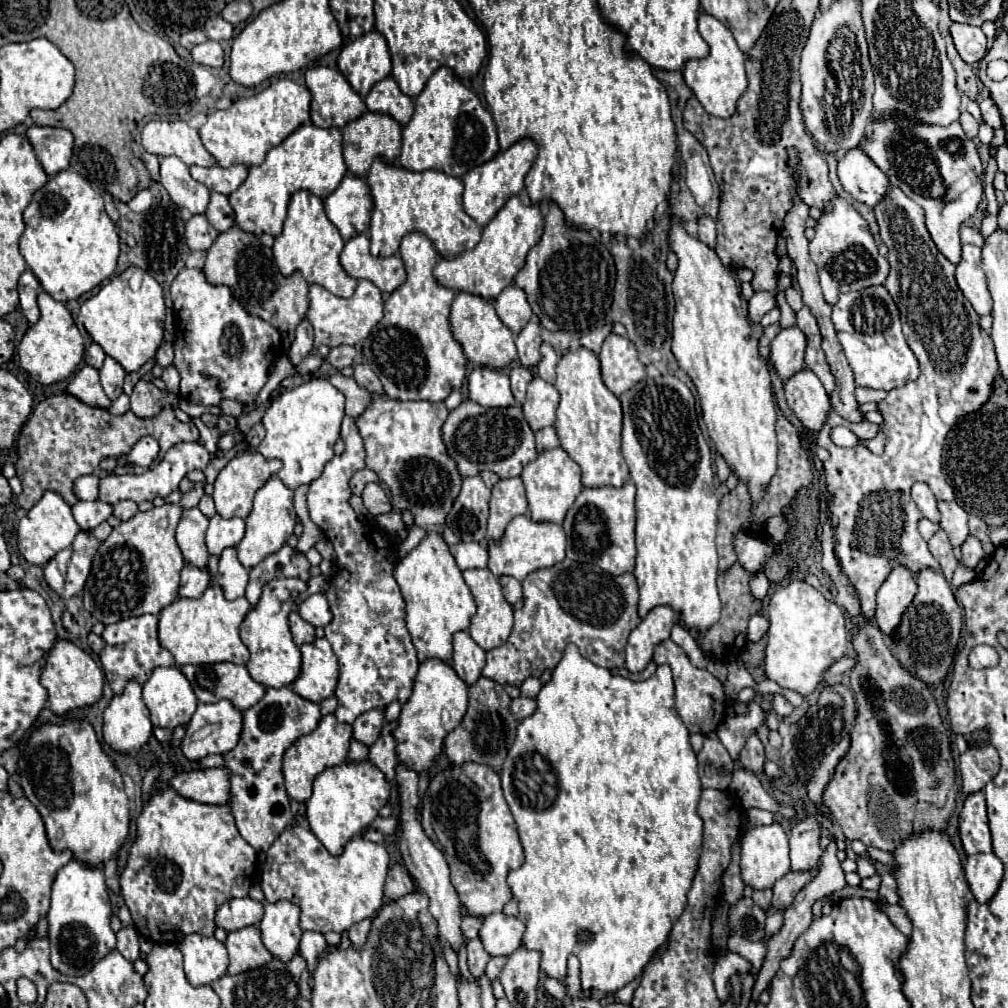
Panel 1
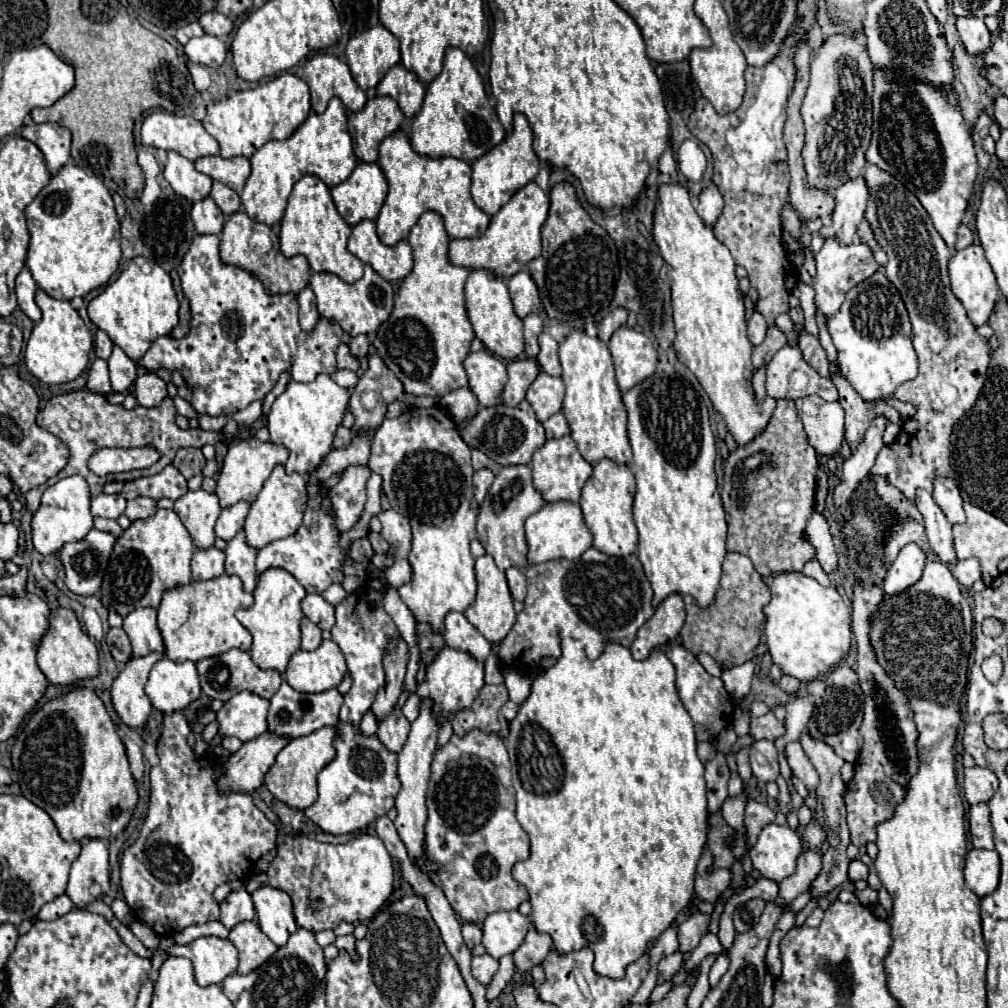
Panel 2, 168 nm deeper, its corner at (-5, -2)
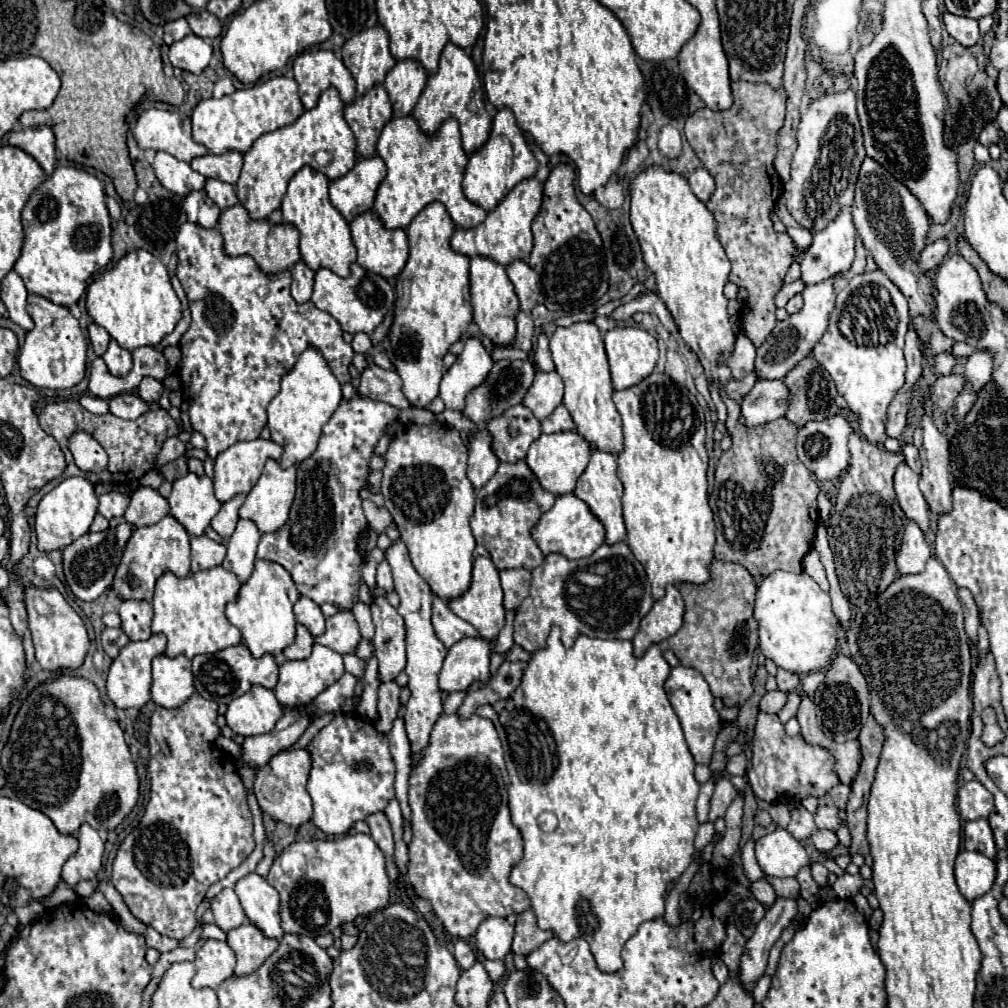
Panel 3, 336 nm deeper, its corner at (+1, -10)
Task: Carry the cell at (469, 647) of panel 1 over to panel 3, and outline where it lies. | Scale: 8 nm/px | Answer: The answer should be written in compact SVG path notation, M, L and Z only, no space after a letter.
M434 595L434 601L432 601L432 625L438 639L446 647L452 647L462 637L478 635L478 631L468 621L460 619L454 611L450 611L446 601L442 601L438 595Z

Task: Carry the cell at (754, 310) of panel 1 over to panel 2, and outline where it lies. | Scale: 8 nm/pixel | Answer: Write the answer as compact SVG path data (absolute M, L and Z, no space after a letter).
M754 311L752 319L748 321L748 337L754 345L760 345L766 337L766 329L768 329L768 323L764 319L764 315L760 311Z

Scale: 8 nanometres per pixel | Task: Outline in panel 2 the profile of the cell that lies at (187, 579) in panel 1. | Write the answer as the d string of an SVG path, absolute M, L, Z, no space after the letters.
M216 547L196 551L192 557L192 581L210 581L224 573L224 553Z

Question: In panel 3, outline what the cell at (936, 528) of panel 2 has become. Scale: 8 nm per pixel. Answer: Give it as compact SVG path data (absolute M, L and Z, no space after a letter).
M900 463L896 469L894 489L904 515L916 521L922 531L928 531L928 503L918 489L918 475L906 463Z

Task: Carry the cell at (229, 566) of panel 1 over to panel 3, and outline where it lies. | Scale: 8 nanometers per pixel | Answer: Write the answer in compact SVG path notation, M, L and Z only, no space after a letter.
M240 519L236 531L228 539L228 553L222 563L224 569L236 573L240 583L244 583L248 575L252 575L258 541L260 541L260 531L256 523L250 519Z

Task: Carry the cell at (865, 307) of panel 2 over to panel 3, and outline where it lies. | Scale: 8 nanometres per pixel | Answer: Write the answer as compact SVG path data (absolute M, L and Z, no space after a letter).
M880 271L854 275L838 289L830 325L816 343L812 357L830 373L838 393L848 401L852 413L858 415L858 429L870 443L884 443L886 411L898 389L904 385L904 337L910 315L908 301L902 291Z

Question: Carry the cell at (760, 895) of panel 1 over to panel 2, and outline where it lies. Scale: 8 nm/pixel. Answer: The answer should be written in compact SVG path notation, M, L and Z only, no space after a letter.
M756 879L750 887L746 887L742 893L734 895L734 903L744 903L744 901L750 901L750 899L764 899L766 903L768 901L774 901L778 897L778 885L770 879Z

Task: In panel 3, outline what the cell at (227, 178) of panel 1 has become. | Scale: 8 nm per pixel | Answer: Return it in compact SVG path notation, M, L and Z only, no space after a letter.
M226 151L222 155L214 155L208 153L204 157L196 157L192 159L192 169L196 169L198 173L202 173L204 177L212 177L212 179L220 179L226 183L236 183L236 179L240 177L240 167L242 167L242 153L240 151Z

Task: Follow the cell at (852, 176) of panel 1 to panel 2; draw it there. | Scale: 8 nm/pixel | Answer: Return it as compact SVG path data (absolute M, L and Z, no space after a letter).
M864 177L850 179L836 189L836 209L832 213L832 225L822 227L820 233L828 237L840 239L840 243L852 243L856 237L856 227L864 217L868 205L868 185Z

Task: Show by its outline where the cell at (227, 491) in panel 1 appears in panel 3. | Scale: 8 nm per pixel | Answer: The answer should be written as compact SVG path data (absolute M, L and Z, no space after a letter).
M252 439L252 441L238 441L234 445L230 445L228 449L224 449L222 453L218 453L216 457L216 465L214 465L214 491L216 491L216 499L218 501L228 501L232 495L238 493L248 493L254 485L256 479L260 477L260 471L264 469L264 463L268 459L280 459L282 457L282 445L274 443L272 439Z

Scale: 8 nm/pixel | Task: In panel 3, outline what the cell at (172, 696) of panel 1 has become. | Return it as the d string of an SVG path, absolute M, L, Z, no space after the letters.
M158 655L152 659L152 701L160 707L180 707L194 693L190 659Z

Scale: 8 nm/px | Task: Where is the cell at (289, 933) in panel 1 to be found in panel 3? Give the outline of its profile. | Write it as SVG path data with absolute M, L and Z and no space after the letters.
M248 873L246 877L238 879L234 891L246 911L248 919L256 923L264 931L264 935L282 939L284 931L280 927L280 897L278 891L258 873Z

